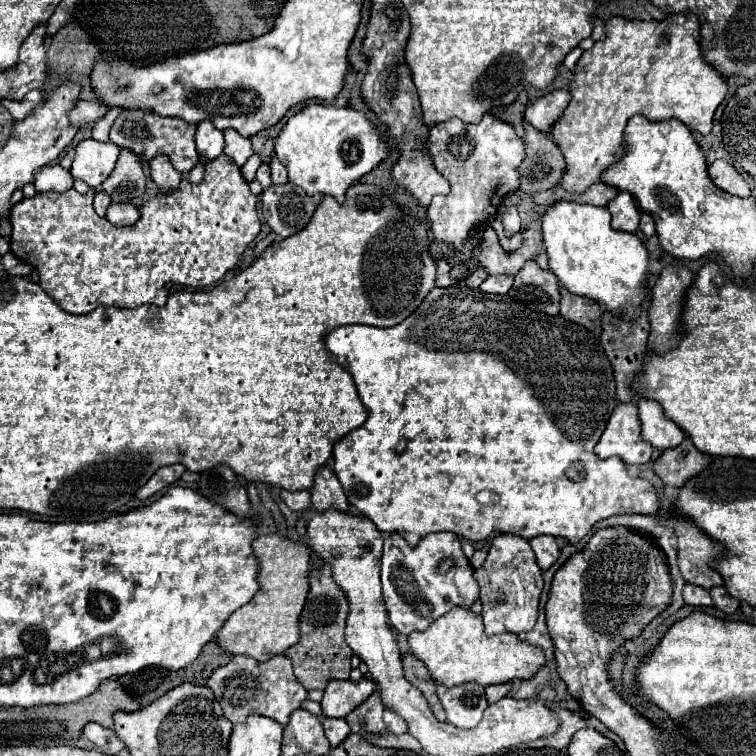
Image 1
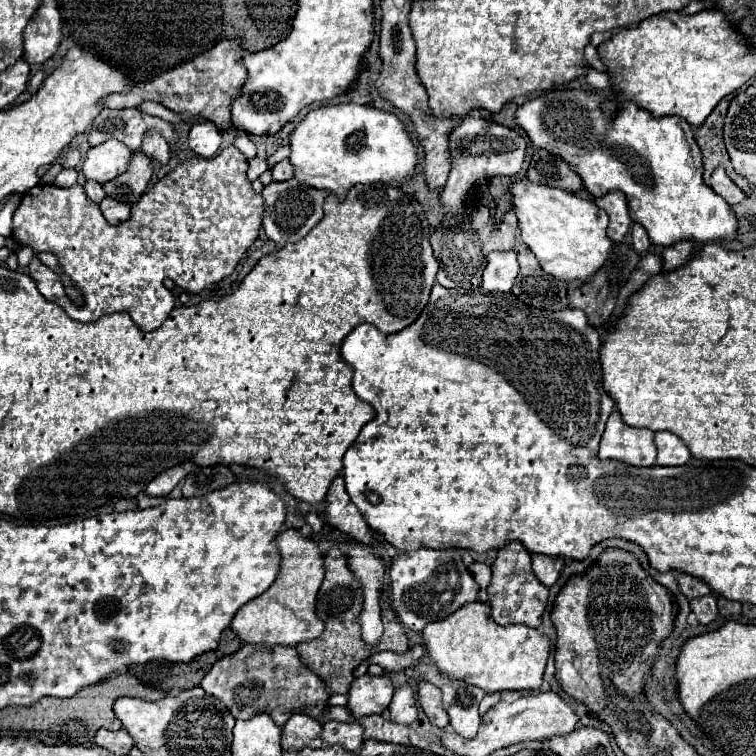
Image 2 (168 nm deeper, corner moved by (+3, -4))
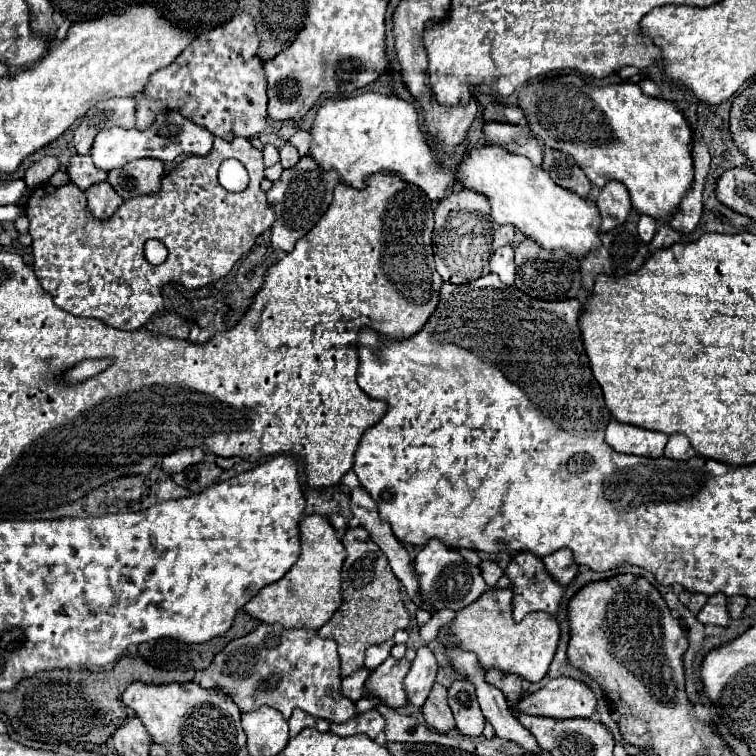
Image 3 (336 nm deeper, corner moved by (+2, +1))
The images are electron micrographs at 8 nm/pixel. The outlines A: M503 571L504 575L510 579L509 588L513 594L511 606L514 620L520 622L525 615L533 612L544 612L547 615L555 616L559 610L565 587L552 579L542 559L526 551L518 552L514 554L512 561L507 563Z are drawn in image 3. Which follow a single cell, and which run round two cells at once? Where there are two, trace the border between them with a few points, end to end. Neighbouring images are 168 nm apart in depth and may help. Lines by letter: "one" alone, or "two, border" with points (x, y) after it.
A: one

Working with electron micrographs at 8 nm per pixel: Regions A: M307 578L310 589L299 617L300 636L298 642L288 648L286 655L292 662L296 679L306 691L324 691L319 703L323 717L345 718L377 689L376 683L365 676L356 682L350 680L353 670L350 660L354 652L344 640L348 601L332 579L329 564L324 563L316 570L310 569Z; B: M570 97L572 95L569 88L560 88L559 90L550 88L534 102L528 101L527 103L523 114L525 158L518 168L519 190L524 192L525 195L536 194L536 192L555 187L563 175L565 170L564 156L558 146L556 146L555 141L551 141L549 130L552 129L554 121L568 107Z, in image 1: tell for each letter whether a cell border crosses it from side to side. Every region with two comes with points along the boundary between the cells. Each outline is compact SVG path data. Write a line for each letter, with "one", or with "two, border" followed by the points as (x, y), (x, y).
A: two, border (349, 679), (330, 679), (323, 690)
B: two, border (524, 121), (526, 120), (537, 129), (548, 133)

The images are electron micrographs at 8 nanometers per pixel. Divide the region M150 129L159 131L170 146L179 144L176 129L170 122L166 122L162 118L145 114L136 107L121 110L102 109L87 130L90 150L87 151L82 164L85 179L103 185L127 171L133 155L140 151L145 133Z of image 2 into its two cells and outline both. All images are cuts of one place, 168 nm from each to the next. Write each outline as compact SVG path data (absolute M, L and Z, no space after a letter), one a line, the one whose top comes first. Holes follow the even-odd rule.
M139 108L102 109L88 128L88 146L95 147L109 139L120 140L128 148L140 151L145 133L156 129L170 146L179 144L176 129L162 118L150 116Z
M109 139L95 147L90 147L83 162L86 180L105 184L127 171L129 163L137 150L126 147L120 140Z

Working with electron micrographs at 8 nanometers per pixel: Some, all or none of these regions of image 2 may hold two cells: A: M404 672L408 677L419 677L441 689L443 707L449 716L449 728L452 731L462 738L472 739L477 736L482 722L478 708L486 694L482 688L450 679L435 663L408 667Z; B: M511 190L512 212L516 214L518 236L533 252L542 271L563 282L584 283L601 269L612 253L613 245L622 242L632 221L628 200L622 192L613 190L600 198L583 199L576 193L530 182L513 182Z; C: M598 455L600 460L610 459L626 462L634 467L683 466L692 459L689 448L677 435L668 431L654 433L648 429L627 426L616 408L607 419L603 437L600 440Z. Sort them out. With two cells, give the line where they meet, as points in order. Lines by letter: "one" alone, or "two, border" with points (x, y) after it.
A: one
B: two, border (593, 198), (594, 202), (607, 216), (608, 221), (605, 233), (613, 243)
C: two, border (655, 433), (653, 441), (656, 445), (656, 464)

